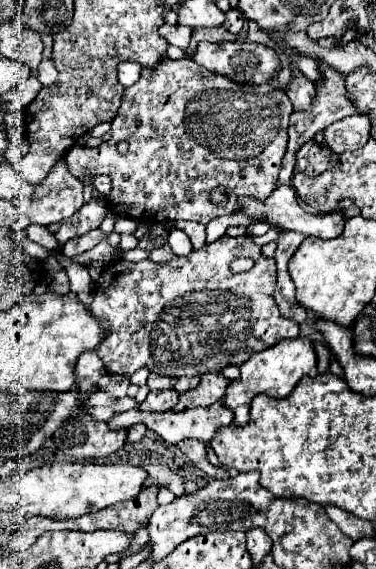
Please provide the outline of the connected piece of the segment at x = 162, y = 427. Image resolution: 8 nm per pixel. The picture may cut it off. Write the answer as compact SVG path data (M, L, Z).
M223 398L217 400L215 404L207 406L207 408L191 408L191 410L183 410L183 412L141 412L137 408L127 410L123 414L117 414L109 420L109 426L113 428L129 428L131 424L143 422L149 430L157 432L165 442L169 444L177 444L183 438L197 438L203 442L209 442L213 438L213 434L217 432L217 428L233 424L233 412L229 408L225 408Z

